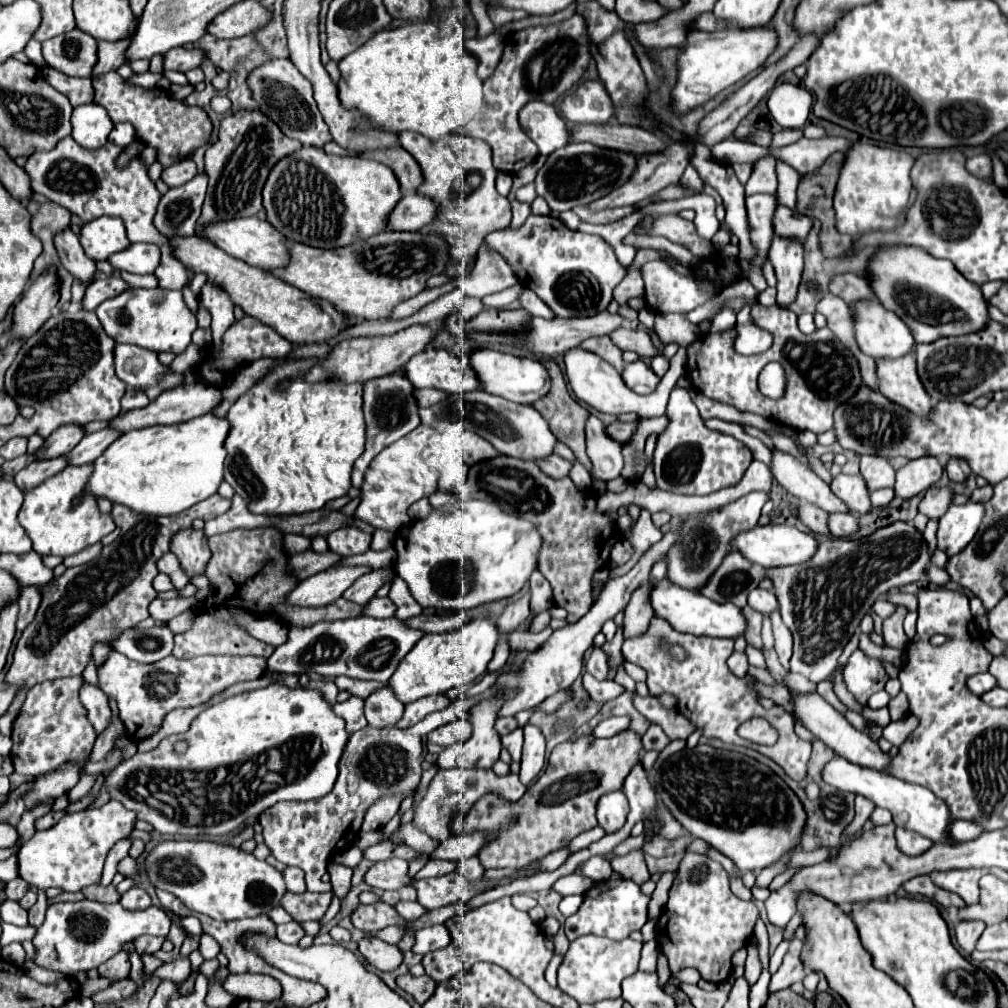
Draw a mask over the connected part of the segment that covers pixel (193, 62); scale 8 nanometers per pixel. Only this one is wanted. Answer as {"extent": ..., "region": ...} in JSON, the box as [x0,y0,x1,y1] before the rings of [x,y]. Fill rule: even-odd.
{"extent":[165,48,205,72],"region":[[[173,48],[165,54],[165,70],[179,70],[179,72],[187,72],[191,68],[201,66],[205,60],[205,52],[201,48]]]}

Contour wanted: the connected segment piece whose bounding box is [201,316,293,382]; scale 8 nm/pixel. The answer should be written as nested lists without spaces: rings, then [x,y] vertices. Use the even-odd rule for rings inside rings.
[[[245,316],[243,320],[237,320],[233,322],[233,326],[225,332],[225,338],[223,338],[223,348],[221,352],[215,354],[215,358],[203,362],[201,366],[201,374],[207,382],[219,382],[223,378],[229,378],[233,376],[241,366],[253,362],[253,360],[259,360],[263,356],[269,356],[269,358],[283,358],[291,352],[293,344],[287,342],[285,338],[281,338],[275,330],[269,330],[267,326],[261,326],[261,322],[257,322],[255,318],[249,318]]]

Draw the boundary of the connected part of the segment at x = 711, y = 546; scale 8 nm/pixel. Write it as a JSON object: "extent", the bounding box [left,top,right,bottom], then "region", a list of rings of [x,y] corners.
{"extent":[667,492,769,590],"region":[[[751,492],[749,496],[739,498],[715,512],[681,518],[677,544],[671,548],[669,558],[667,558],[667,564],[669,564],[667,578],[673,584],[689,588],[689,590],[699,590],[701,586],[705,586],[705,582],[711,578],[713,570],[717,570],[717,566],[723,562],[725,554],[731,552],[733,536],[757,526],[761,508],[767,500],[769,500],[769,496],[765,492]]]}

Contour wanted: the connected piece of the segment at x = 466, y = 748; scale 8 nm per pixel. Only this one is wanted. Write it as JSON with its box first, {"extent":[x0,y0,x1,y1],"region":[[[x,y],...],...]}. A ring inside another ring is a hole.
{"extent":[437,692,513,770],"region":[[[501,692],[487,702],[481,702],[471,710],[471,724],[473,724],[473,736],[467,742],[447,746],[439,758],[437,764],[441,768],[481,768],[489,770],[497,760],[501,752],[499,734],[495,732],[493,724],[497,720],[497,710],[509,698],[513,692]]]}

